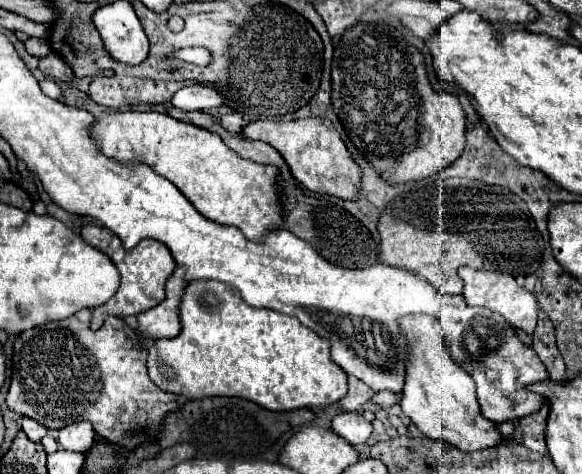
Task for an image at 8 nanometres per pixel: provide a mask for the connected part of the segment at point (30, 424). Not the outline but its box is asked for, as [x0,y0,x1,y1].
[22,418,46,442]

